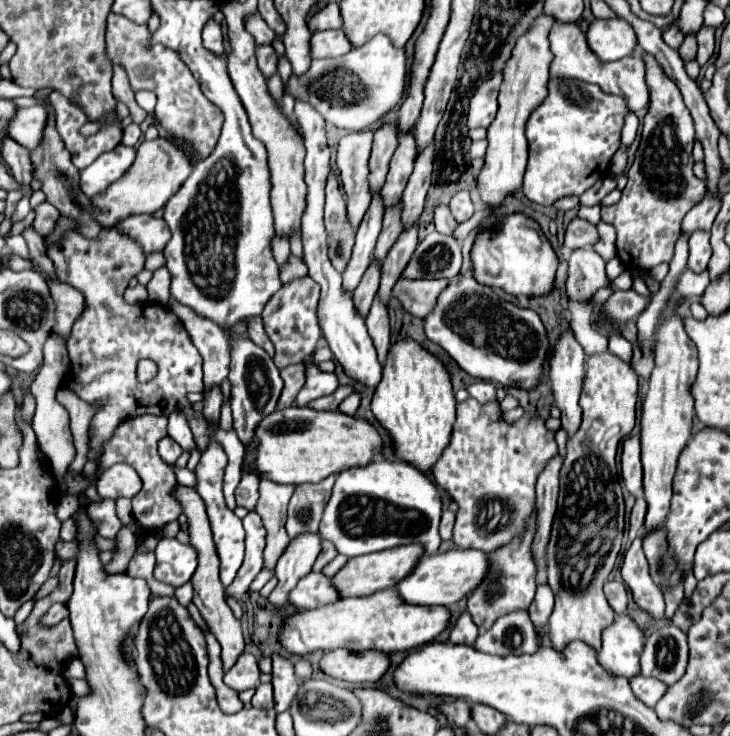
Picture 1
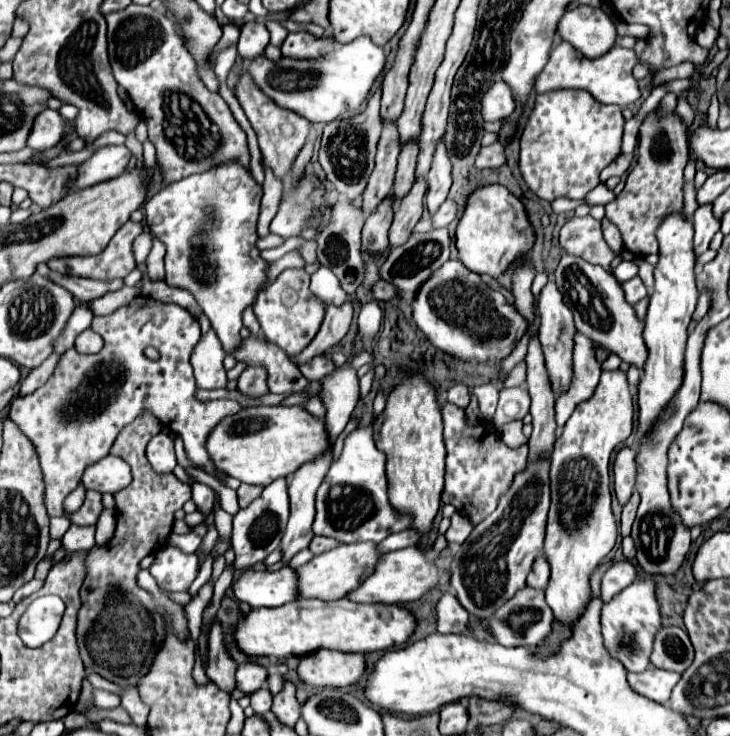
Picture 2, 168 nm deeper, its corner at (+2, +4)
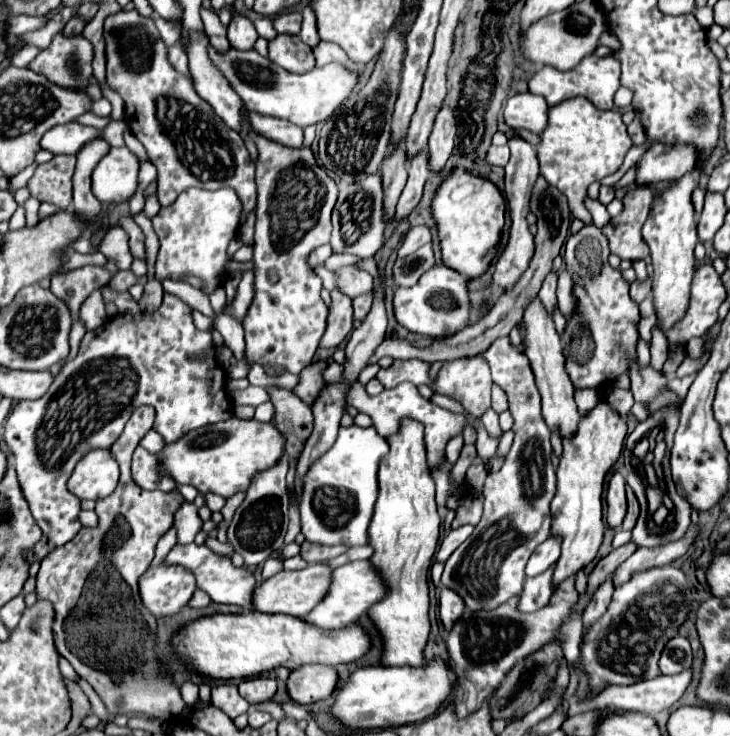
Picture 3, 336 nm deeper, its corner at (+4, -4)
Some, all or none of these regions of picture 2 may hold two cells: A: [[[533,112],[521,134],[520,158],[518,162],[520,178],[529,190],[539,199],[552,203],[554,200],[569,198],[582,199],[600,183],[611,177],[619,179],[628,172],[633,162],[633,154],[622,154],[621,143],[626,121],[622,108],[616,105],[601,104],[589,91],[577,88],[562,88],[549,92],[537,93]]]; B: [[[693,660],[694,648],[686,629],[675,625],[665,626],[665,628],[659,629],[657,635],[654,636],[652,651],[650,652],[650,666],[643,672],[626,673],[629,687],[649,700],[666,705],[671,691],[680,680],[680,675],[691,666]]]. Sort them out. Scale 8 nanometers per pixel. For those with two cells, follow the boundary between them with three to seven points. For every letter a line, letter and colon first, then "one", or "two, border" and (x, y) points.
A: two, border (621, 154), (598, 174), (601, 182)
B: two, border (650, 665), (675, 671), (679, 675)

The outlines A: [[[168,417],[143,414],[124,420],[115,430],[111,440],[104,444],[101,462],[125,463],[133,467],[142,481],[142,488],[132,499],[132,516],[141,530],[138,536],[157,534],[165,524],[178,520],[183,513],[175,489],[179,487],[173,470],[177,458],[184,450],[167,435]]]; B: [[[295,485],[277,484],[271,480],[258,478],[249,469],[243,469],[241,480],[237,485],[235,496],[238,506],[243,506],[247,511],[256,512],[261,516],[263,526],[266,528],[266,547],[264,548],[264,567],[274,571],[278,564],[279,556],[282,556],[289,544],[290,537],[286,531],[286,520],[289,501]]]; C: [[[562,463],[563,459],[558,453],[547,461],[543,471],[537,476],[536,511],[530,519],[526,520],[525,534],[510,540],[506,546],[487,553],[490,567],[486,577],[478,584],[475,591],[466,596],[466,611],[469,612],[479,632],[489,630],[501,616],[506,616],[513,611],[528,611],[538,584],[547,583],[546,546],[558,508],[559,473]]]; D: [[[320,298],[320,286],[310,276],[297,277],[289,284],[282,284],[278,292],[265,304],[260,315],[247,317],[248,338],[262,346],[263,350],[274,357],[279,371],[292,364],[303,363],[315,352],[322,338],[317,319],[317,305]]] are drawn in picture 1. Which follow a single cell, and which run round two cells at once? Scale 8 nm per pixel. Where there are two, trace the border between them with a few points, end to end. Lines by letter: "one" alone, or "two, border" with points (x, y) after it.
A: two, border (167, 435), (157, 443), (157, 452), (165, 462), (172, 466)
B: two, border (260, 479), (257, 489), (258, 497), (253, 510)
C: two, border (536, 511), (531, 551), (536, 564), (535, 582), (537, 584)
D: two, border (260, 315), (264, 332), (273, 345), (274, 356)

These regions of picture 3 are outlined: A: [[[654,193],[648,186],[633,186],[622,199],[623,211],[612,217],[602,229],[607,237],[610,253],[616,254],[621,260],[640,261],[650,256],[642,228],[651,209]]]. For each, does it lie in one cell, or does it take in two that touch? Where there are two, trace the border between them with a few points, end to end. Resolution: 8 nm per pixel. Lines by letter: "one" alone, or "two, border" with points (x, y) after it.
A: one

